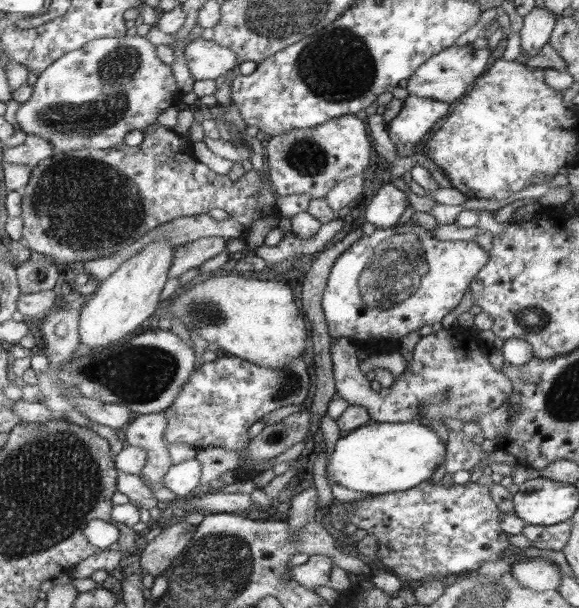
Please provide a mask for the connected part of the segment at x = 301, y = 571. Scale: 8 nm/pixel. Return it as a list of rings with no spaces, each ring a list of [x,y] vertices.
[[[327,555],[311,556],[306,563],[292,566],[291,573],[296,582],[312,591],[316,587],[330,584],[333,559]]]

